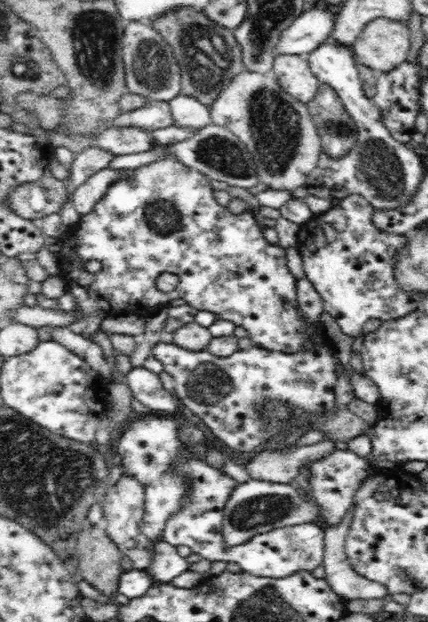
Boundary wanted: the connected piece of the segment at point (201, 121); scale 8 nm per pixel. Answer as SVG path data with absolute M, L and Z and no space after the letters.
M180 94L168 103L173 125L179 128L202 129L204 126L213 124L210 107L199 102L197 98Z

